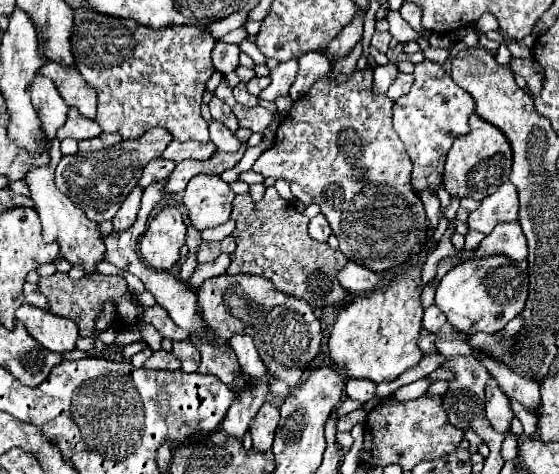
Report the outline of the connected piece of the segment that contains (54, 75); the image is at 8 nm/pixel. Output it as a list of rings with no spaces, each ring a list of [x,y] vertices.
[[[48,62],[40,68],[42,76],[48,76],[64,102],[76,108],[82,116],[96,120],[96,90],[92,90],[76,68],[62,68],[58,62]]]

